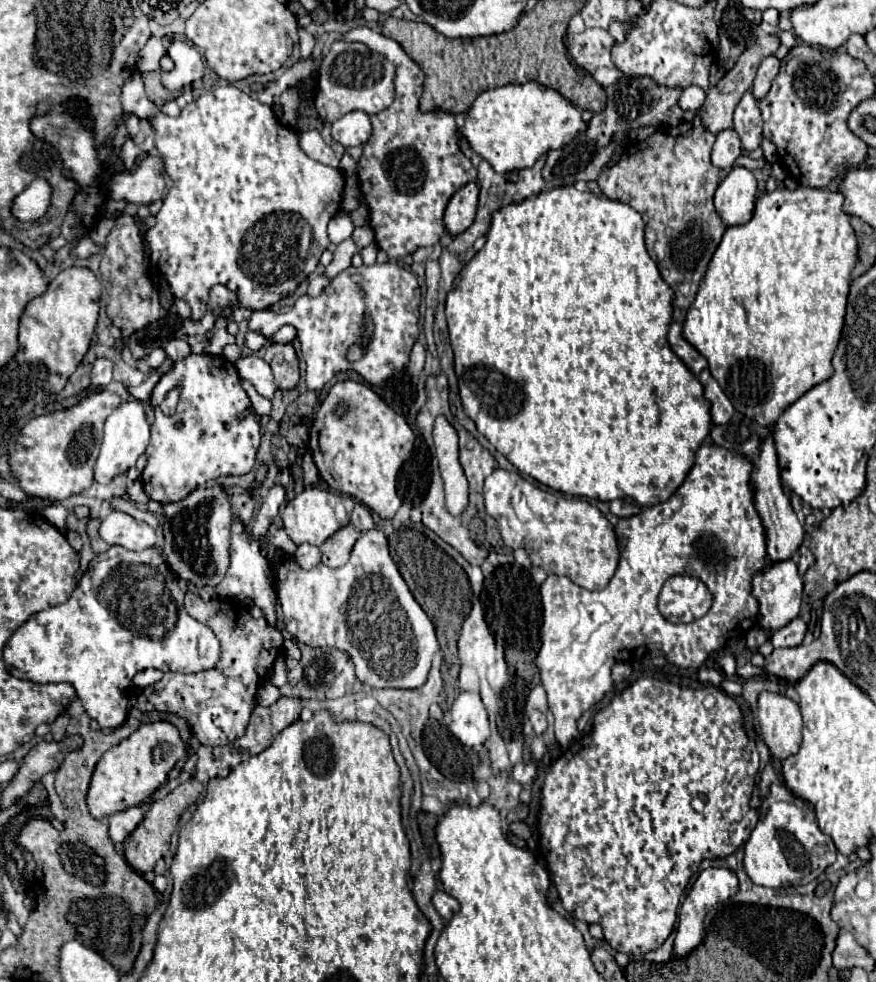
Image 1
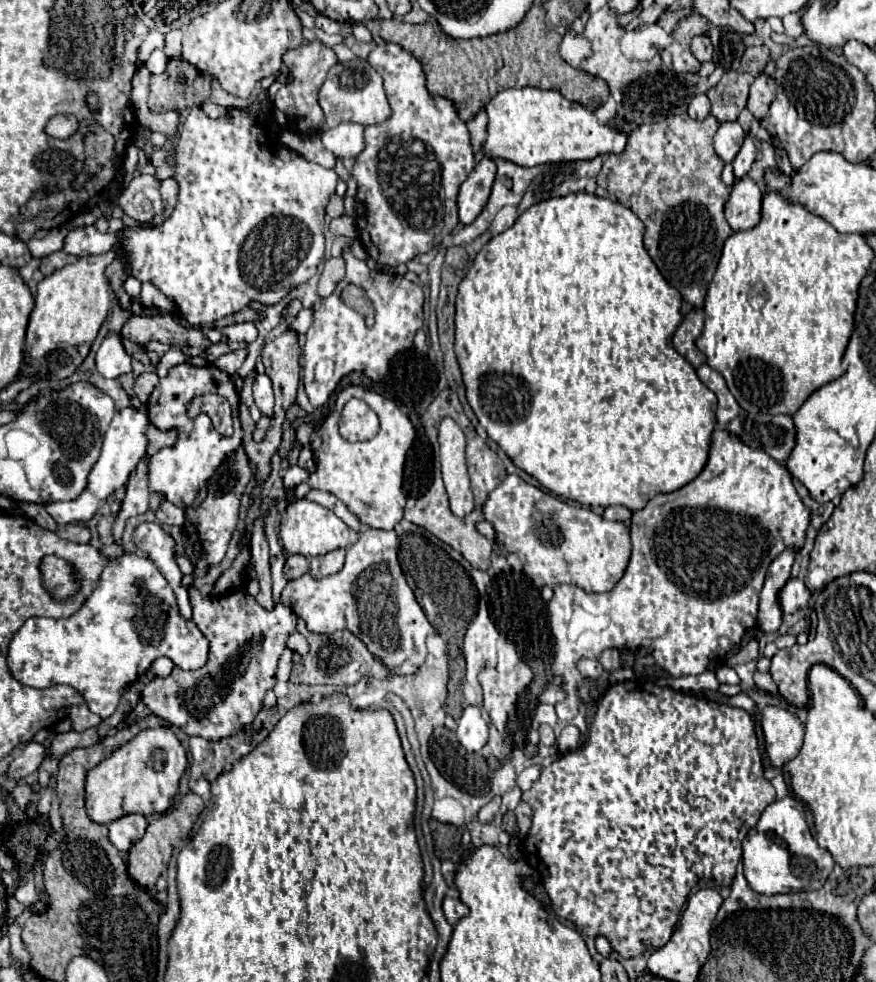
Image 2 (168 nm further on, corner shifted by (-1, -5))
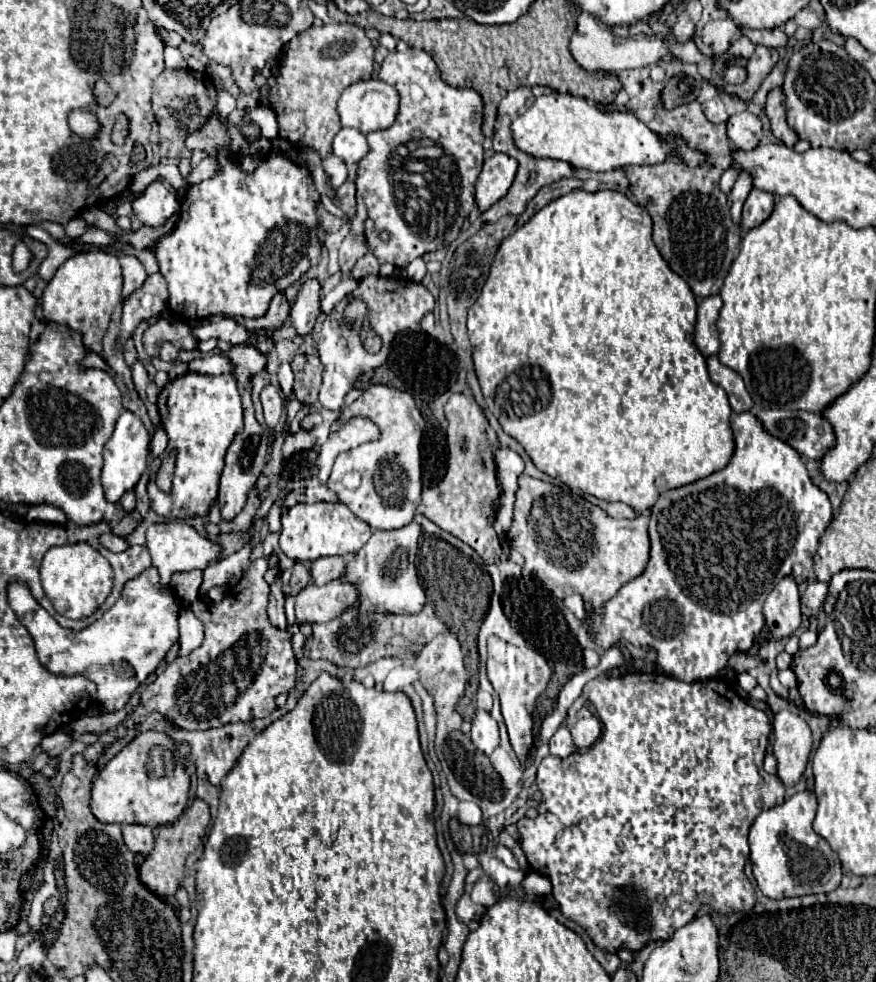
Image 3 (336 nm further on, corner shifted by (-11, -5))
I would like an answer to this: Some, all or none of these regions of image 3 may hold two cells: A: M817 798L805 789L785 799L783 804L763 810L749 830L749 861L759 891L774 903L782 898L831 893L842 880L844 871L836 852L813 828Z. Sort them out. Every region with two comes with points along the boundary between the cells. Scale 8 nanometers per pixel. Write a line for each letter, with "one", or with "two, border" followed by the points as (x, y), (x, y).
A: one

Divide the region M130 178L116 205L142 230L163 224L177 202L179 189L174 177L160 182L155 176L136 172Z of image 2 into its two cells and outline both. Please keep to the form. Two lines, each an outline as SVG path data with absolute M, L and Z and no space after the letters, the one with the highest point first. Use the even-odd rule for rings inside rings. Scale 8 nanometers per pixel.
M136 172L130 176L118 198L117 206L136 223L148 223L163 209L161 182L150 174Z
M174 177L161 182L160 193L164 205L163 209L155 217L152 217L148 223L137 223L136 226L145 230L163 224L163 220L167 219L169 214L173 212L175 202L177 202L178 190L178 183L176 183Z

